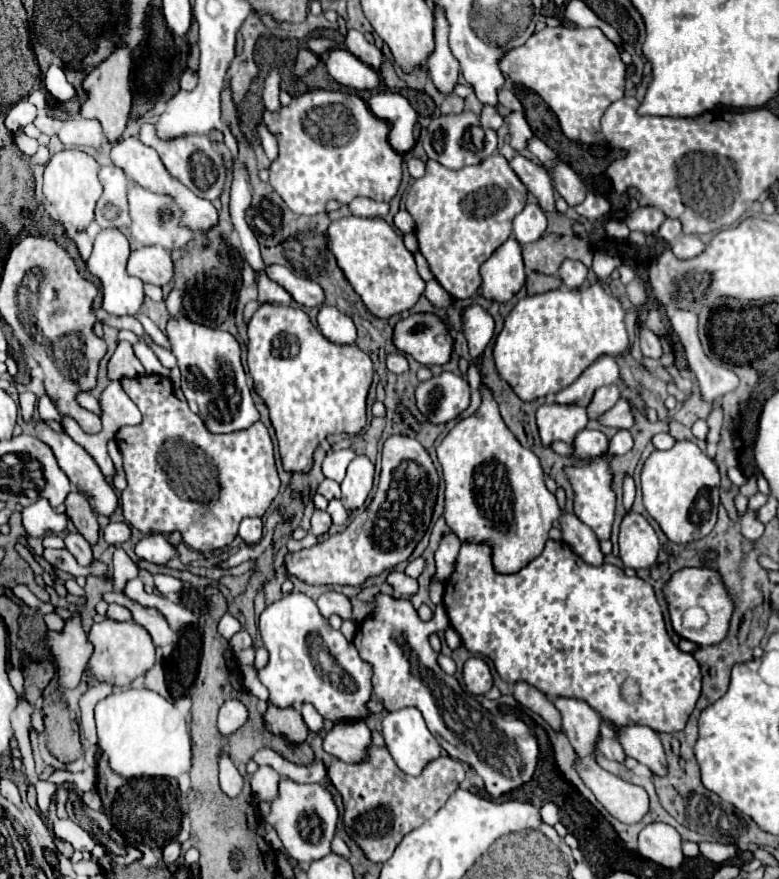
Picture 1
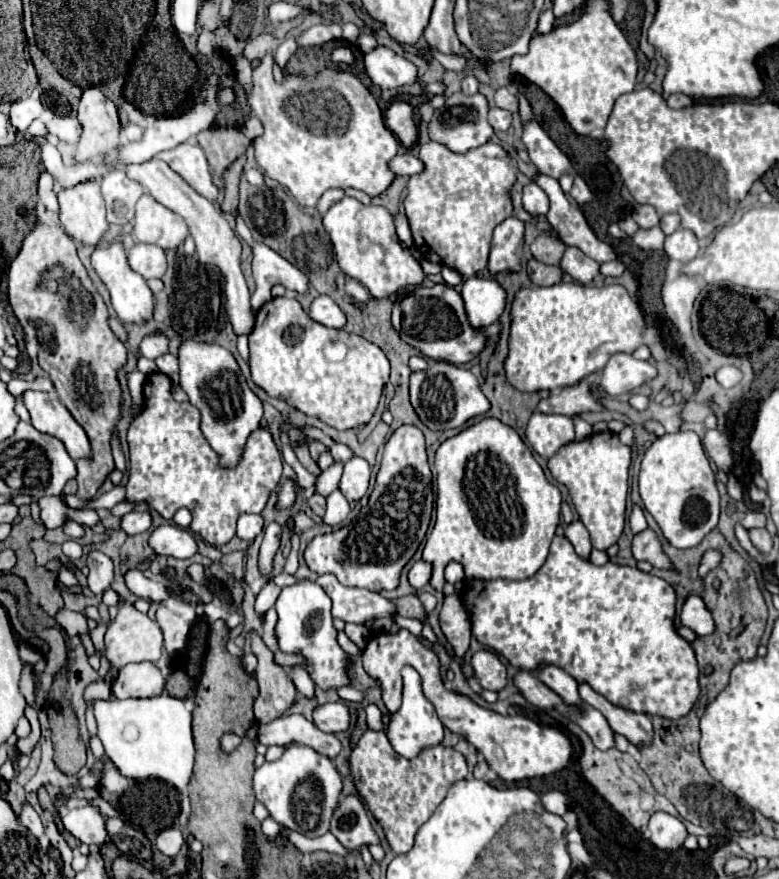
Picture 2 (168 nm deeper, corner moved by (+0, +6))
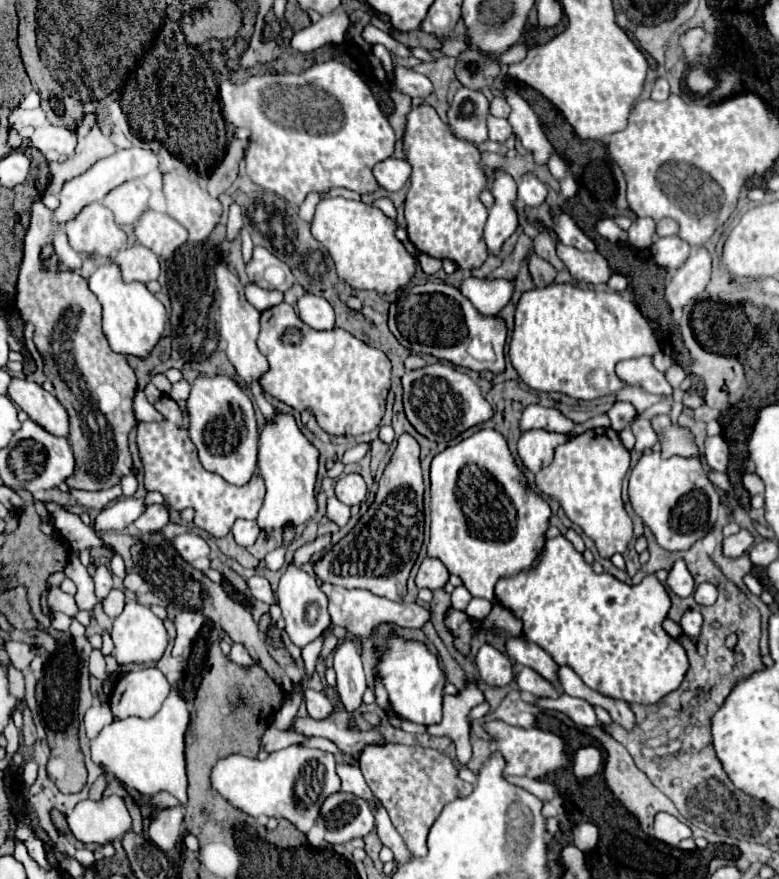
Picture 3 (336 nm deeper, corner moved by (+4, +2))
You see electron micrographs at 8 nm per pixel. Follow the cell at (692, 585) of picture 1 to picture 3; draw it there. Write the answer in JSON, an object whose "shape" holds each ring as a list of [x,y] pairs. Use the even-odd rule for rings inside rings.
{"shape":[[[687,610],[681,618],[681,628],[683,628],[683,634],[687,636],[699,636],[701,632],[701,624],[703,624],[703,618],[697,610]]]}

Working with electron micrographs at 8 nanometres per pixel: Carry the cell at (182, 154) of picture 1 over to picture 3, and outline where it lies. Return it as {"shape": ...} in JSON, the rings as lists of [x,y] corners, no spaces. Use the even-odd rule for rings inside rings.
{"shape":[[[169,172],[163,176],[167,212],[189,232],[191,242],[203,242],[221,220],[221,202],[211,198],[195,178]]]}

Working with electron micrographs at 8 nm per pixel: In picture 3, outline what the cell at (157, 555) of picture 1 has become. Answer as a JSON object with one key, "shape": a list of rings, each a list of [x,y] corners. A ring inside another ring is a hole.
{"shape":[[[185,532],[177,538],[173,538],[173,546],[177,548],[177,552],[183,556],[183,560],[197,560],[197,558],[205,558],[209,556],[209,544],[205,538],[201,538],[195,532]]]}

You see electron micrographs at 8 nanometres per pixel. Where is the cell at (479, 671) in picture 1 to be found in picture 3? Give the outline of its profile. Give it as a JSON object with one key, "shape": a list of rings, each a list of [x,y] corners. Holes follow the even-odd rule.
{"shape":[[[483,644],[479,648],[475,664],[481,678],[489,686],[507,686],[513,680],[513,666],[511,666],[509,656],[505,656],[491,644]]]}

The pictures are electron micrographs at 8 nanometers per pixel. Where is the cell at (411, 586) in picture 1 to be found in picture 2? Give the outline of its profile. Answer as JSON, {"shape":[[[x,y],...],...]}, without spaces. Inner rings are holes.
{"shape":[[[415,562],[415,564],[411,566],[407,578],[409,578],[409,584],[411,584],[415,590],[421,590],[421,588],[429,582],[429,578],[431,578],[431,568],[429,568],[429,564],[425,564],[425,562]]]}

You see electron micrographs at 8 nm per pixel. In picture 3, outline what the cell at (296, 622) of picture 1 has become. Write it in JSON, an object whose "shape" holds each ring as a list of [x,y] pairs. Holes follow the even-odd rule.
{"shape":[[[289,564],[285,568],[279,588],[277,588],[277,598],[279,598],[279,606],[283,610],[283,618],[287,622],[285,632],[289,634],[289,638],[295,646],[307,646],[309,642],[319,638],[331,626],[329,612],[327,612],[327,596],[319,588],[317,578],[307,574],[303,568],[299,568],[295,564]]]}

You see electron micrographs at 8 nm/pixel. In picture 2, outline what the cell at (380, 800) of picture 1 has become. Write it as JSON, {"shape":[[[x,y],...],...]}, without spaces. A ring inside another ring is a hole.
{"shape":[[[367,730],[357,746],[349,752],[347,764],[355,782],[355,788],[365,802],[371,818],[383,828],[387,844],[395,854],[405,854],[413,846],[413,836],[421,824],[429,820],[435,808],[443,802],[447,790],[457,780],[467,776],[467,762],[463,754],[453,748],[433,746],[421,752],[421,756],[407,760],[399,756],[389,744],[385,732]]]}

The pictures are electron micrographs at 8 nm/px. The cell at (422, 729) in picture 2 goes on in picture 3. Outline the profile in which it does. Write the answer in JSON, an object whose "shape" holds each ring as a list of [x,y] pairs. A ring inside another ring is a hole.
{"shape":[[[391,630],[389,644],[383,650],[381,658],[377,658],[375,674],[381,680],[381,684],[385,686],[393,712],[399,718],[405,718],[405,720],[411,720],[411,722],[423,724],[423,726],[431,726],[441,720],[443,688],[447,684],[447,678],[439,666],[437,656],[423,642],[403,640],[397,636],[397,632]]]}

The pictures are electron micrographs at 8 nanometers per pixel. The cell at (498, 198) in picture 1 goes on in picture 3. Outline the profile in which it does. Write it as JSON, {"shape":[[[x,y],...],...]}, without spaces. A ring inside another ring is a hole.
{"shape":[[[417,106],[407,114],[405,134],[403,134],[403,150],[405,160],[411,164],[411,190],[405,200],[405,220],[407,220],[407,234],[409,240],[417,246],[419,252],[429,254],[433,258],[449,258],[459,268],[471,270],[479,268],[487,258],[487,246],[483,240],[483,226],[487,220],[487,208],[481,204],[479,194],[487,186],[487,178],[483,174],[479,162],[479,150],[469,144],[467,140],[459,140],[449,126],[437,116],[431,106]]]}

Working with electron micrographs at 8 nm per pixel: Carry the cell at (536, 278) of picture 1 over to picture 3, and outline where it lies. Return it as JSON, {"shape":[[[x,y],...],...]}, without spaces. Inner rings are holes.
{"shape":[[[531,254],[531,258],[529,258],[529,272],[531,272],[531,278],[537,288],[545,288],[545,286],[553,284],[553,280],[557,276],[557,270],[547,260],[539,258],[537,254]]]}

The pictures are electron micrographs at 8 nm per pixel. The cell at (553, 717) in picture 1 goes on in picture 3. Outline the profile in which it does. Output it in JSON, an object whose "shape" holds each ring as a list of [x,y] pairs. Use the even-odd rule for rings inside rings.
{"shape":[[[521,668],[515,680],[519,684],[519,690],[527,690],[537,698],[557,698],[559,696],[557,688],[531,668]]]}

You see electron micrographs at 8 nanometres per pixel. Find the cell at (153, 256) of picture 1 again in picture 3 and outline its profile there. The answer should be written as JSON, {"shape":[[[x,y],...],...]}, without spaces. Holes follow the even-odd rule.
{"shape":[[[131,246],[119,250],[113,256],[113,262],[119,266],[123,282],[151,282],[159,276],[159,260],[153,252],[143,246]]]}

